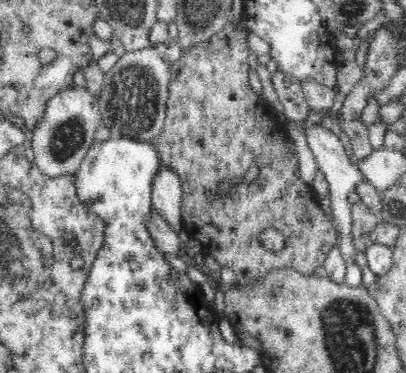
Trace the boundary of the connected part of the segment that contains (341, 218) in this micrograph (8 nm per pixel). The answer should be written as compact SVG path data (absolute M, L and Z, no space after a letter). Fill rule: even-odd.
M306 123L305 135L309 148L315 157L318 171L322 171L325 174L327 184L329 185L329 200L331 201L330 215L333 217L335 222L334 228L338 233L339 249L342 251L347 262L344 282L353 287L360 287L363 284L361 280L362 270L353 259L353 255L356 254L356 252L352 238L350 238L352 217L350 217L351 204L347 201L347 196L354 191L354 186L356 186L358 182L362 182L362 173L358 170L356 165L350 163L346 151L344 151L344 144L342 144L340 138L332 133L330 129L322 127L321 124Z

